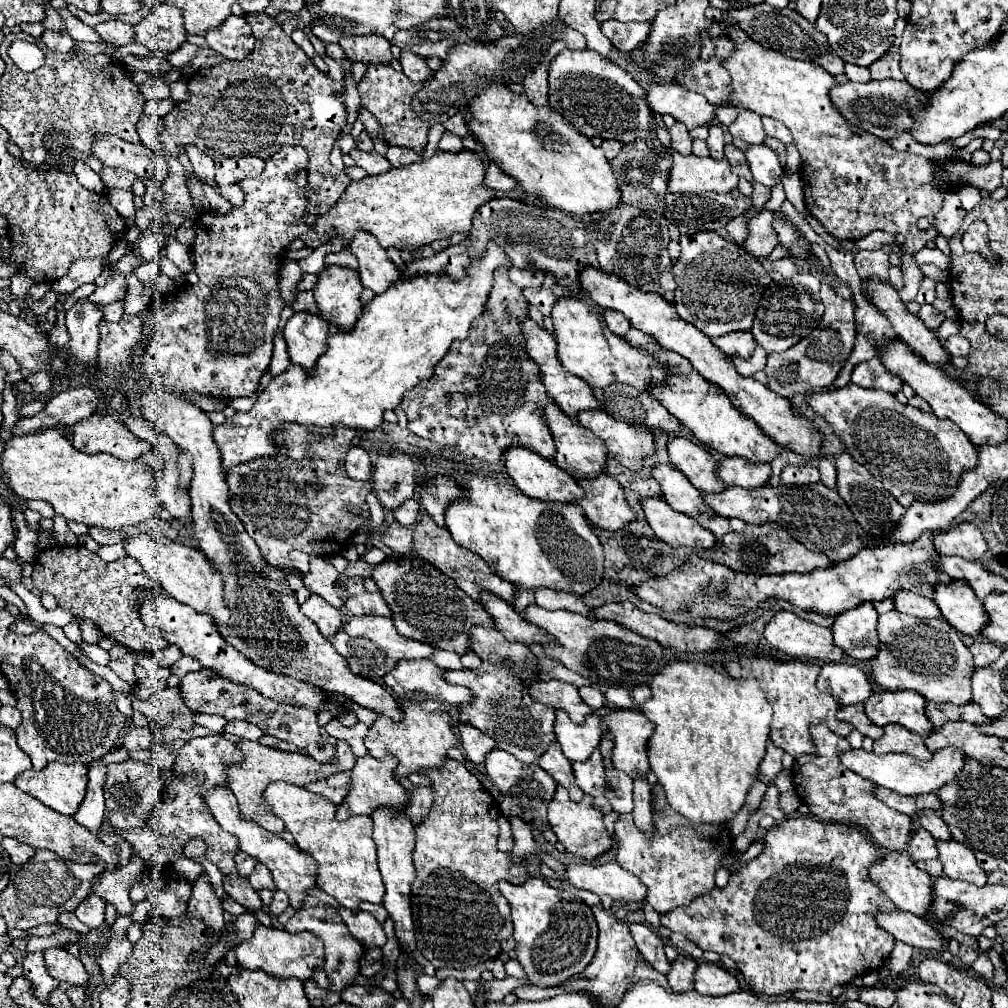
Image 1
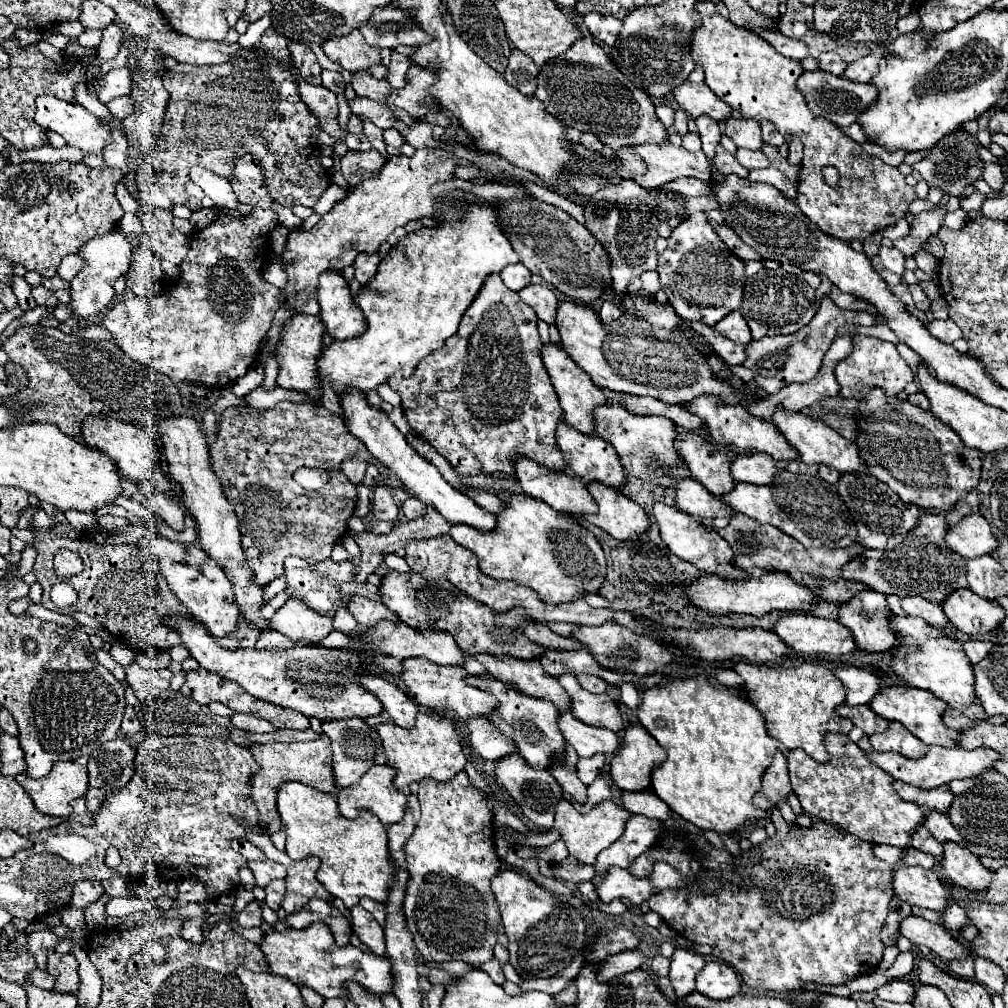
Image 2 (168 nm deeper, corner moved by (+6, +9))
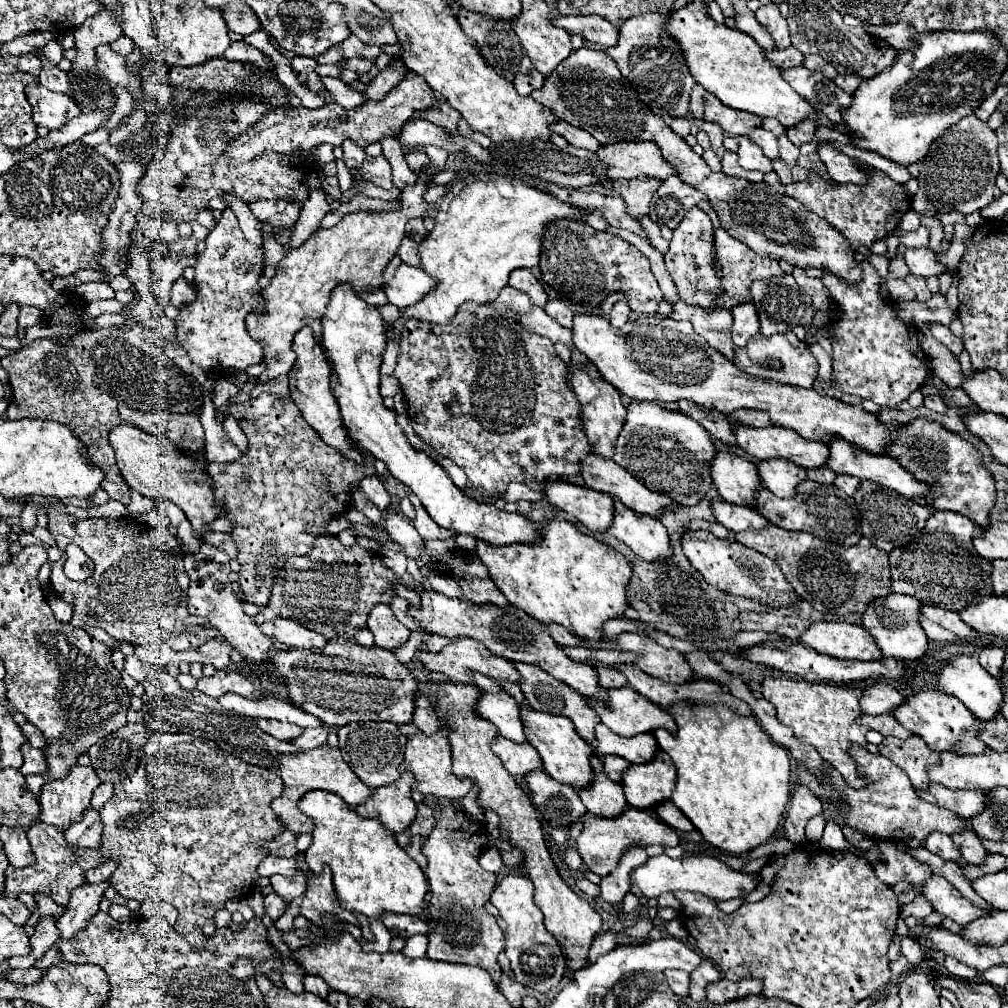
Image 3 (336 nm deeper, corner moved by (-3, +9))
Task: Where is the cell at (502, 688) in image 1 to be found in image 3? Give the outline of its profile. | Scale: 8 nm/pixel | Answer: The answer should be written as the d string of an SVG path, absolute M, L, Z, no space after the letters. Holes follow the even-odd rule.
M521 707L521 719L525 723L525 735L529 743L539 751L543 759L545 771L559 783L569 785L573 789L587 789L593 781L593 769L589 757L595 753L591 745L587 745L575 731L573 723L567 717L553 717L531 707Z

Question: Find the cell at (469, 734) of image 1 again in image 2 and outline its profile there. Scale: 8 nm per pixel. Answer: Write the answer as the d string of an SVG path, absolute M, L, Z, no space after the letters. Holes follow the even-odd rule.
M470 717L468 729L470 729L472 749L486 761L496 761L500 757L506 757L506 753L516 751L514 743L508 737L504 737L500 731L496 731L482 717Z

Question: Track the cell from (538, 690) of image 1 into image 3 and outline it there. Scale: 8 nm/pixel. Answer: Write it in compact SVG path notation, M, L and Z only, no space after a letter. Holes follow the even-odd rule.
M609 689L607 695L607 705L593 701L589 701L589 705L597 711L601 723L605 723L615 733L623 737L635 737L639 733L653 733L655 729L677 731L673 715L663 707L651 703L647 697L639 695L635 689Z

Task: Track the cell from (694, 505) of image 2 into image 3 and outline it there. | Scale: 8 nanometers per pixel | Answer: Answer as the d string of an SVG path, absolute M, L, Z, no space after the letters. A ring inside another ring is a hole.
M713 501L713 515L721 525L725 525L733 533L741 533L751 529L765 529L769 521L761 517L753 507L743 507L743 505L731 505L725 501Z

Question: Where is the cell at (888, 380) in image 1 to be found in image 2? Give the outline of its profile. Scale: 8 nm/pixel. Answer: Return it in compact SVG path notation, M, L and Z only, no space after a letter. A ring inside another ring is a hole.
M854 337L854 351L836 365L836 379L840 383L842 397L862 397L868 387L882 387L890 395L898 395L912 379L914 373L908 363L900 357L894 343L886 343L876 337Z

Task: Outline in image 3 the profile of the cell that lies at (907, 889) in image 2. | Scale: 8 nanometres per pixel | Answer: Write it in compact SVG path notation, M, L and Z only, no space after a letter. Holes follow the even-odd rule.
M933 875L923 885L921 893L925 895L925 899L933 905L933 909L937 913L953 919L957 925L967 925L985 915L985 911L981 907L977 907L971 901L967 901L965 897L961 897L961 893L951 883L947 883L945 879L939 879L937 875Z

